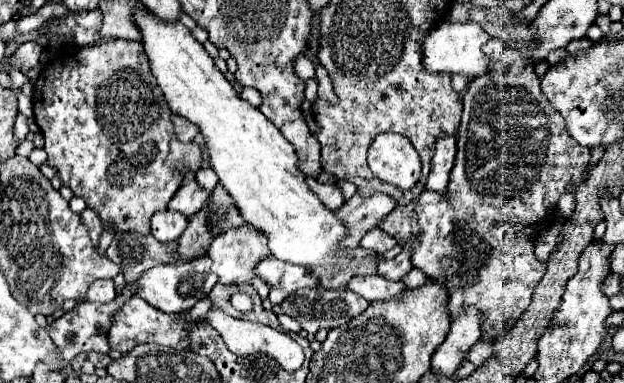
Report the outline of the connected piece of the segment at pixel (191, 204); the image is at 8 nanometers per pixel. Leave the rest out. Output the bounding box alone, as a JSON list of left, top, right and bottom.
[169,174,207,218]

